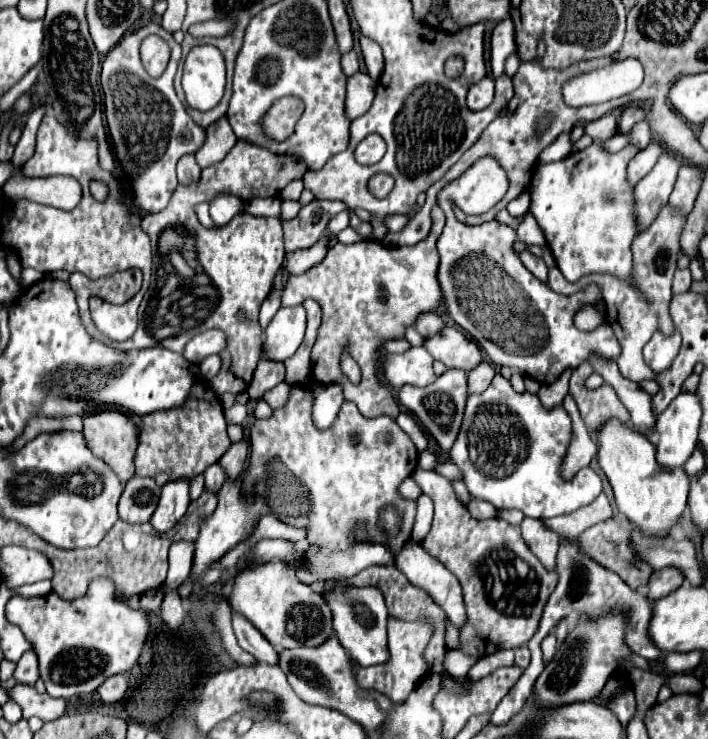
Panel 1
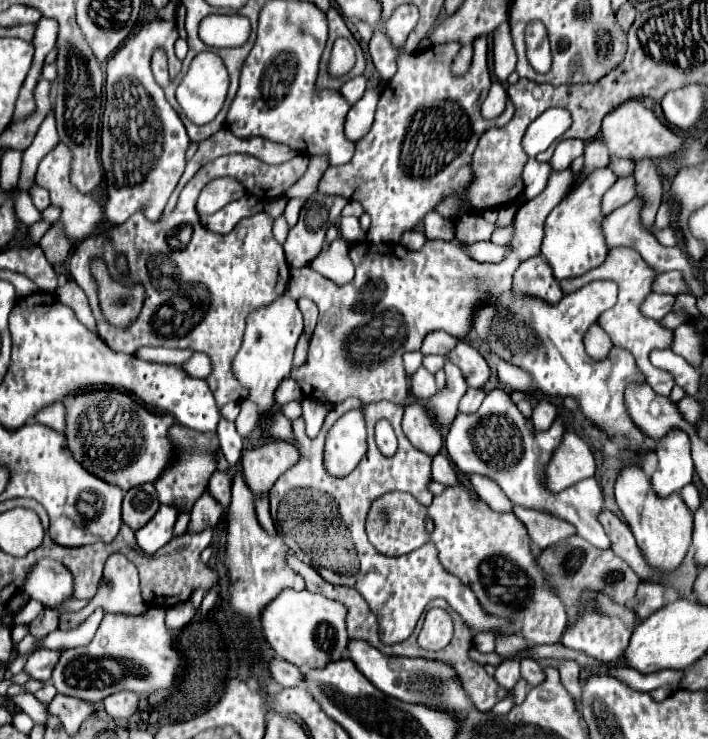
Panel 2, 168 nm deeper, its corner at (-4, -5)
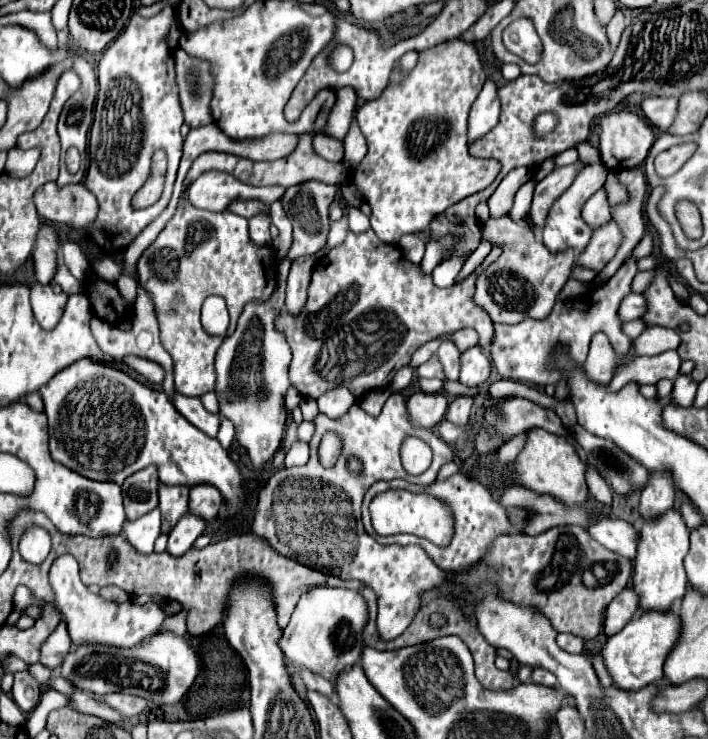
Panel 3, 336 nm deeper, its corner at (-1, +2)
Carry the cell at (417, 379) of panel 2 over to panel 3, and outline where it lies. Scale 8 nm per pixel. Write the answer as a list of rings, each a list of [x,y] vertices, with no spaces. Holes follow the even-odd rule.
[[[419,378],[419,388],[427,394],[437,394],[443,388],[441,380],[427,380],[427,378]]]

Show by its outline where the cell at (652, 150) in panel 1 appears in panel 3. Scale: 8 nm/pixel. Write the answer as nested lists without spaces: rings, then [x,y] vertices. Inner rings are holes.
[[[599,190],[595,192],[587,204],[583,206],[583,220],[589,224],[591,230],[597,230],[601,228],[603,224],[611,222],[611,206],[607,202],[607,196],[605,196],[605,190]]]

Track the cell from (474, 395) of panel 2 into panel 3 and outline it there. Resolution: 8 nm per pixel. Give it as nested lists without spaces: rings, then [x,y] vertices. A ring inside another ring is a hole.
[[[457,396],[445,414],[445,420],[457,424],[457,426],[465,426],[471,416],[471,408],[473,405],[473,398],[467,396]]]

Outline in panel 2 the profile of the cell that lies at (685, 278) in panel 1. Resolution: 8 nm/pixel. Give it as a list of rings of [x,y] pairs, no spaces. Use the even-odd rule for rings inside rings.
[[[652,293],[644,301],[642,311],[650,319],[662,319],[664,315],[668,315],[672,311],[674,303],[676,303],[676,295],[670,295],[670,293]]]

